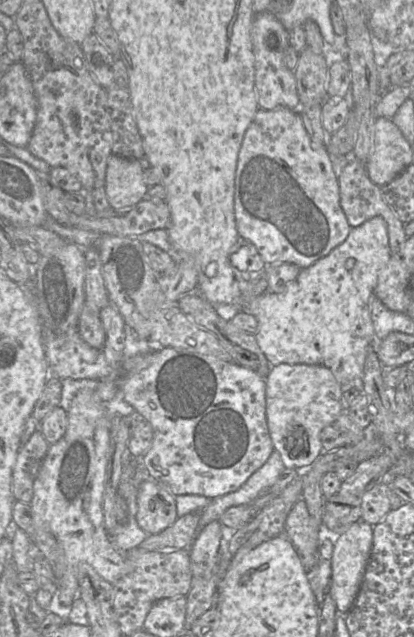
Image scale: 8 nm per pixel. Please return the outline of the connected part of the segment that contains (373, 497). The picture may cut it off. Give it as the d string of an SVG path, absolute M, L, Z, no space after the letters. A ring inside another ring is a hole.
M379 481L369 487L361 499L361 520L372 526L380 523L391 508L391 495L393 491L390 485Z

